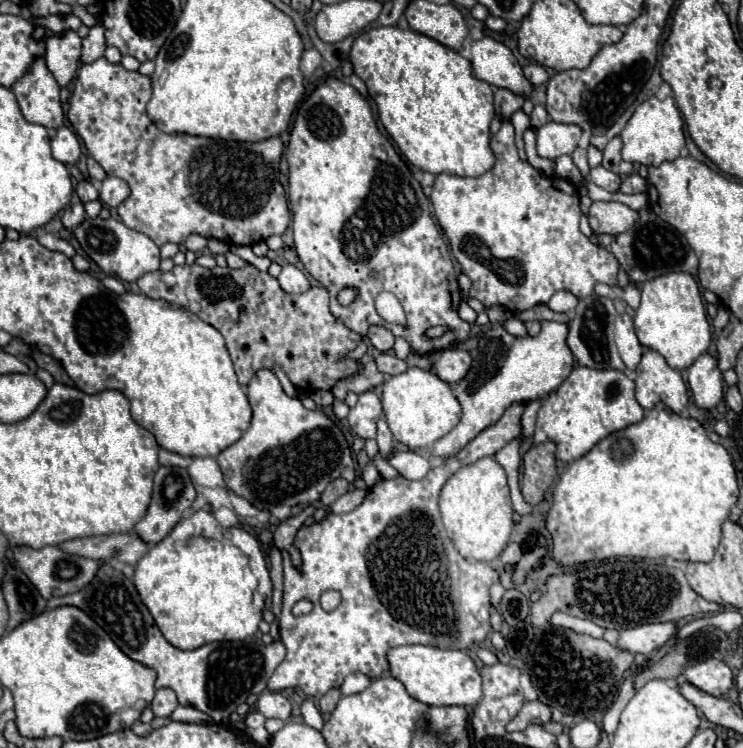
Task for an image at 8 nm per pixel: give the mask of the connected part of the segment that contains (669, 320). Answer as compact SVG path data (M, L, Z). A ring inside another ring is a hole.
M686 272L658 276L642 284L642 302L634 316L634 330L642 346L662 354L670 368L686 370L710 346L710 324L696 280Z

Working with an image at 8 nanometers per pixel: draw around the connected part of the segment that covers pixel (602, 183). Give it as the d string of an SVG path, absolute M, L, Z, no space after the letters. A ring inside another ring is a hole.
M596 166L590 170L590 178L594 180L594 184L598 184L600 188L608 190L608 192L618 192L620 190L620 176L606 170L604 166Z

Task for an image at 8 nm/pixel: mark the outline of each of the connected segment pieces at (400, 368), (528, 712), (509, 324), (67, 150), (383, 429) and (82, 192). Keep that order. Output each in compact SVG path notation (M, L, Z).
M382 352L376 356L376 366L384 376L392 376L392 374L400 374L404 372L408 366L404 360L396 358L392 352Z
M526 702L522 708L520 708L520 712L516 714L516 718L506 726L506 730L508 732L516 732L516 730L524 730L524 728L528 728L530 724L534 724L534 722L538 722L538 724L546 724L546 722L550 722L550 718L552 718L552 712L550 712L550 708L546 706L546 704L542 704L542 702Z
M508 318L502 326L504 326L512 336L524 336L524 334L526 334L526 326L524 326L518 318Z
M62 126L56 134L56 138L52 140L52 156L64 164L76 164L78 156L80 156L80 142L76 138L76 134Z
M384 418L378 420L378 436L376 436L376 442L378 442L378 448L380 448L380 454L386 458L392 450L394 450L394 438L392 438L392 432L386 424Z
M82 180L78 186L76 186L76 194L80 196L82 202L90 202L90 200L98 200L98 190L92 186L92 182L88 180Z

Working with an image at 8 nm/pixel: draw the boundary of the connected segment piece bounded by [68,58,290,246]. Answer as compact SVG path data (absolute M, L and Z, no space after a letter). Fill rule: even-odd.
M98 58L92 64L80 66L74 92L70 96L68 120L84 140L88 154L106 170L108 176L118 176L130 186L130 196L118 206L118 214L128 228L136 228L162 246L166 242L182 244L188 234L218 238L226 244L256 244L272 234L282 236L290 222L290 212L284 188L278 180L278 164L284 144L280 138L262 142L220 142L190 134L164 134L146 116L146 104L152 88L150 78L140 72L128 72L122 64L110 64Z

